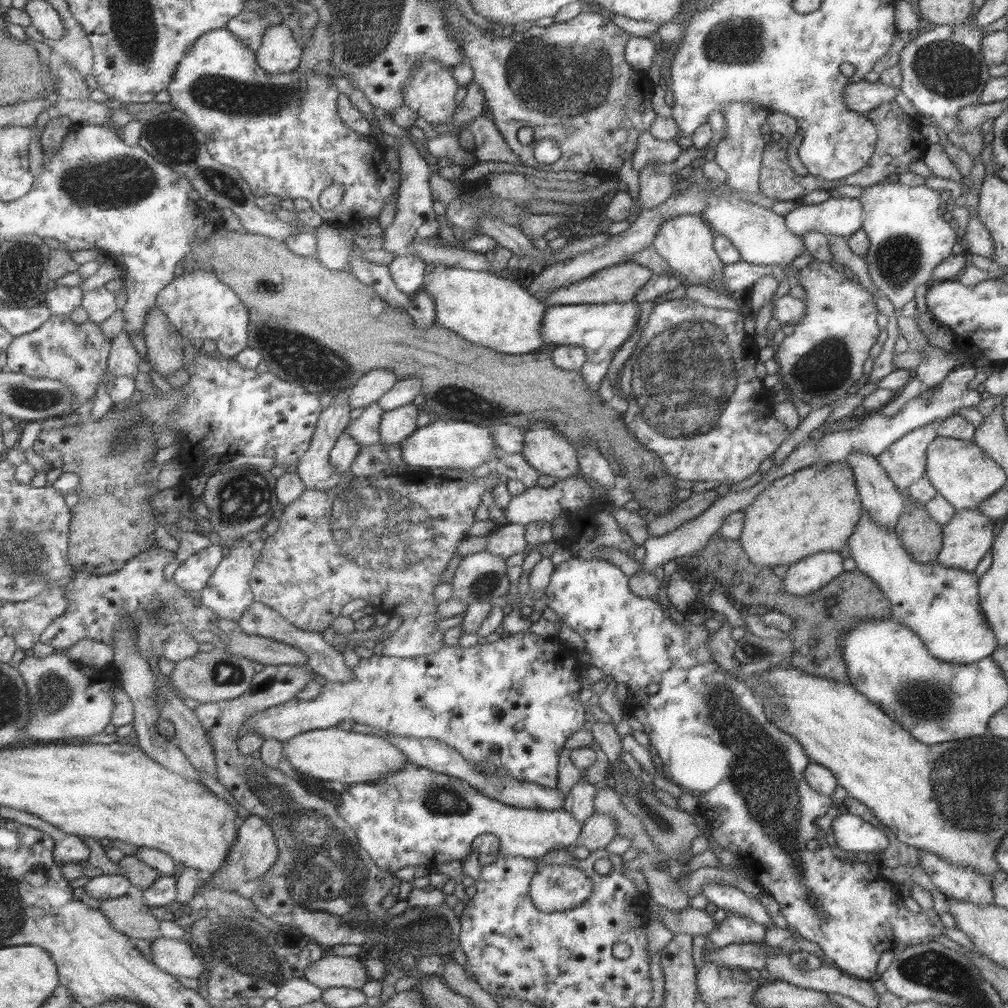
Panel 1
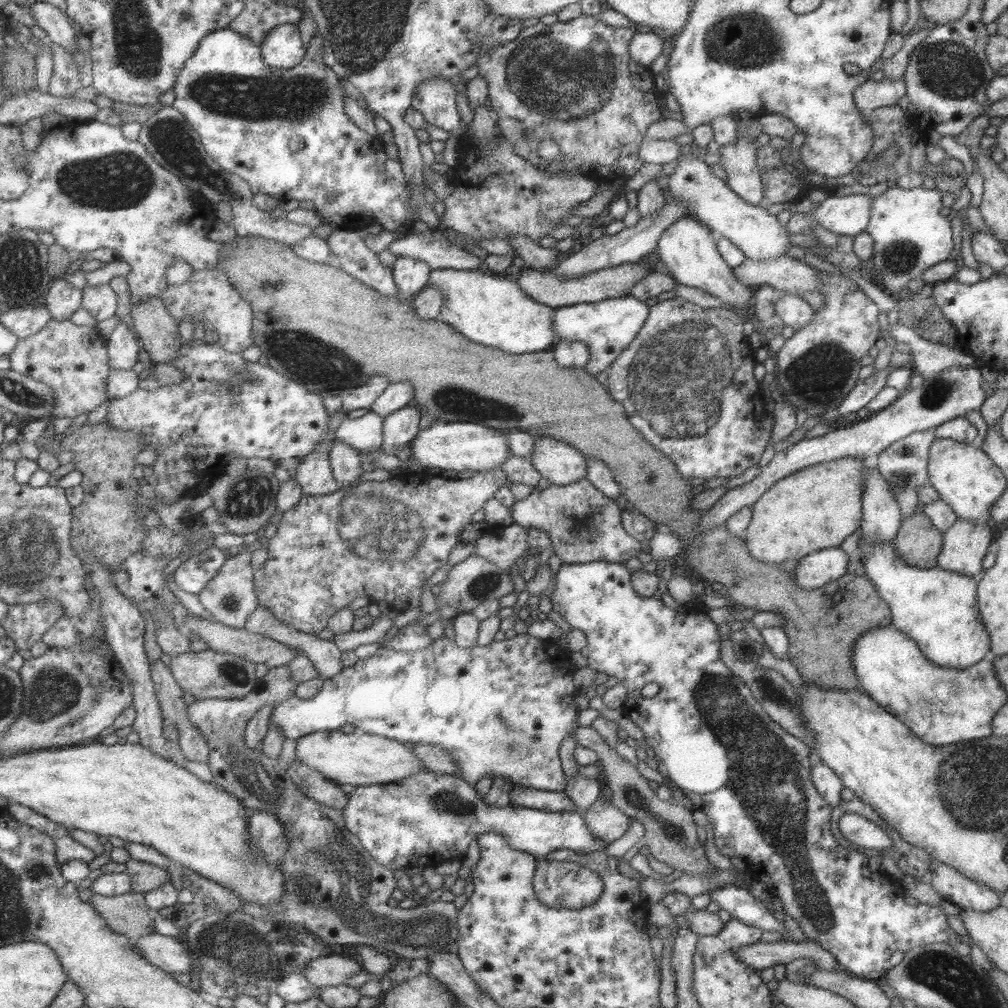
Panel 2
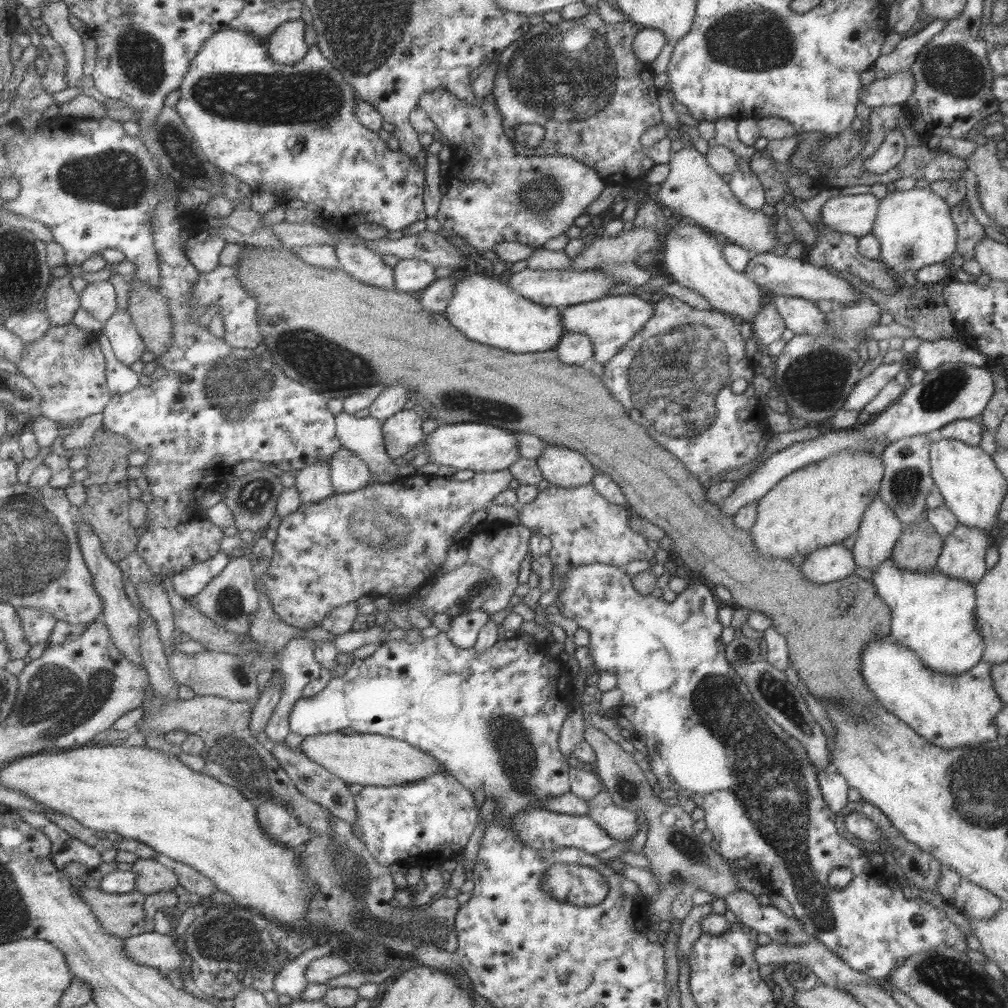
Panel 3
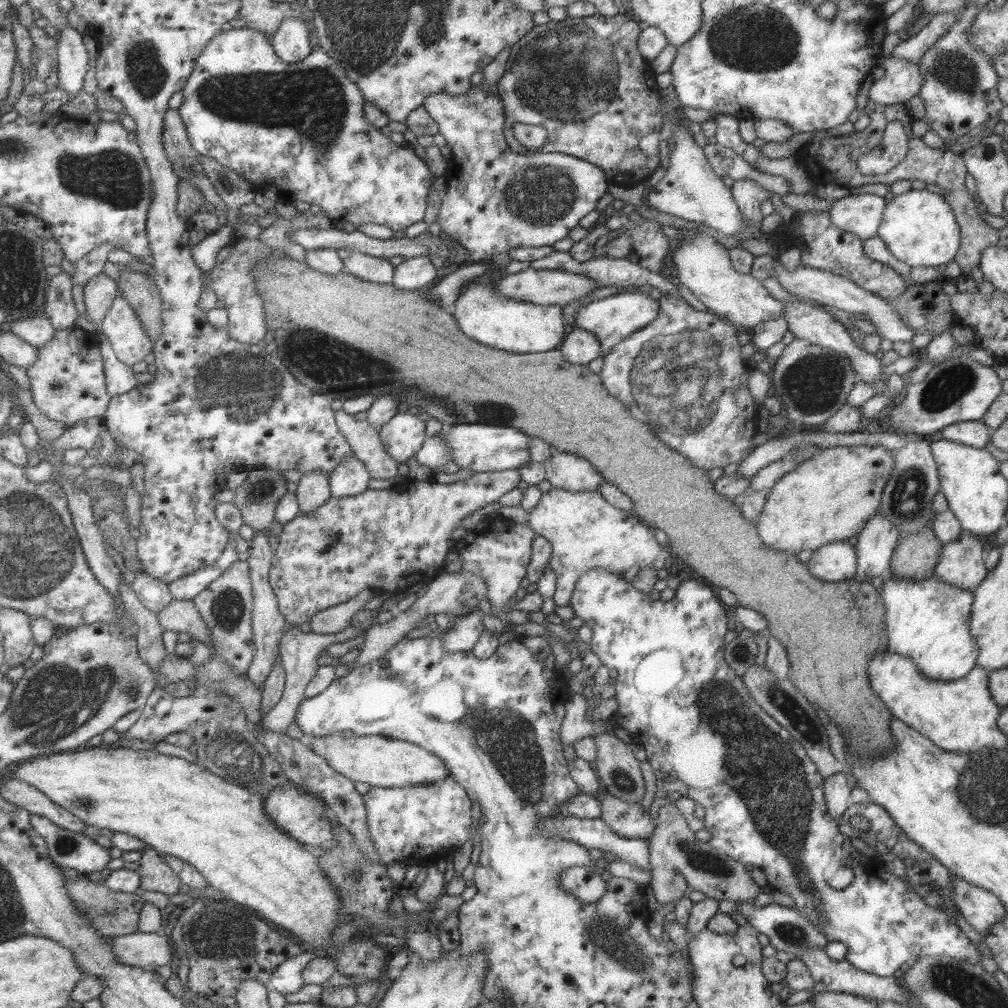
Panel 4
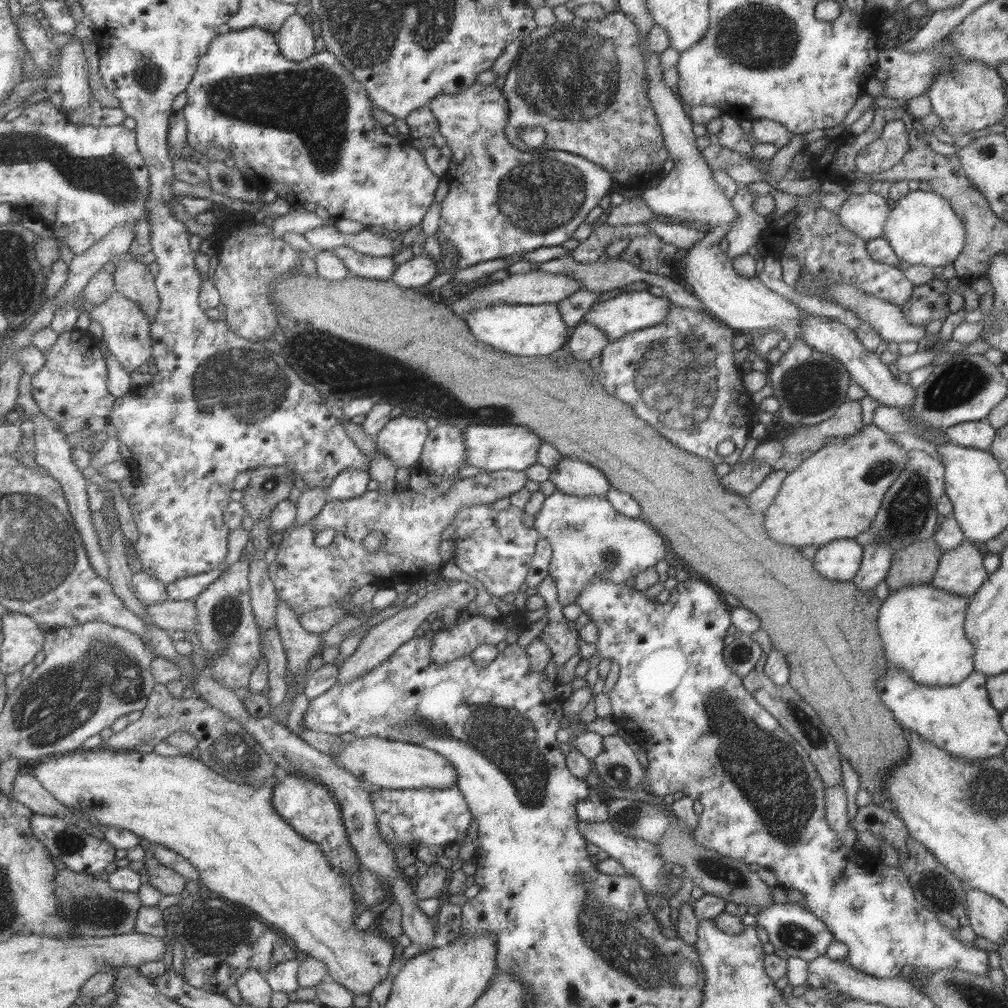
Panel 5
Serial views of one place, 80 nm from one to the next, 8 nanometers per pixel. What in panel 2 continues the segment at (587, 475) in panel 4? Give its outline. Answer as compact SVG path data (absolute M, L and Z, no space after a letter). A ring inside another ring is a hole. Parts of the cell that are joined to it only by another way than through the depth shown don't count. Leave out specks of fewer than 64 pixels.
M535 436L529 459L540 477L553 485L567 486L587 474L584 456L574 446L553 437Z

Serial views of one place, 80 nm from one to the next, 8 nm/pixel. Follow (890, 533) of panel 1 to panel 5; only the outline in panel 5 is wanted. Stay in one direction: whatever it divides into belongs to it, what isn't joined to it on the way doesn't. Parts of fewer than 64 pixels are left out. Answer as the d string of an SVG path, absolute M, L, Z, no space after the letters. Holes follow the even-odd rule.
M930 583L904 586L889 592L880 602L877 628L887 664L904 670L915 682L949 686L961 682L974 670L974 648L964 631L970 598L957 596Z

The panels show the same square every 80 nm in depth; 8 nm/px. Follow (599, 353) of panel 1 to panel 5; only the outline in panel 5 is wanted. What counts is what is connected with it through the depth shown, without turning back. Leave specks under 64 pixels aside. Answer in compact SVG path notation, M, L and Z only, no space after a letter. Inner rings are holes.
M645 289L642 291L622 291L613 293L608 300L593 303L593 306L582 316L580 322L597 326L607 337L608 342L615 342L628 332L641 330L665 320L669 310L671 310L671 302L665 296L655 297Z

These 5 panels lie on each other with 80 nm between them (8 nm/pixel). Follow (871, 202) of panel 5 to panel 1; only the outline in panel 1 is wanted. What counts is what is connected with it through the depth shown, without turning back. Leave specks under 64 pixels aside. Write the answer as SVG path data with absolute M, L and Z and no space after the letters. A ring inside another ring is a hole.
M831 195L820 203L802 203L784 214L785 226L797 236L805 232L848 238L861 229L862 210L857 197Z

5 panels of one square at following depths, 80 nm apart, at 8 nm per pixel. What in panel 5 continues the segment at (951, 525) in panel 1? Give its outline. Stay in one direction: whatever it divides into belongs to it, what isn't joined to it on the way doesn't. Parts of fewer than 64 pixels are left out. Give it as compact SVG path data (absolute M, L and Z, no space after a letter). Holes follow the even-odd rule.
M965 539L959 546L942 551L935 574L930 582L934 587L971 598L987 580L979 548Z

